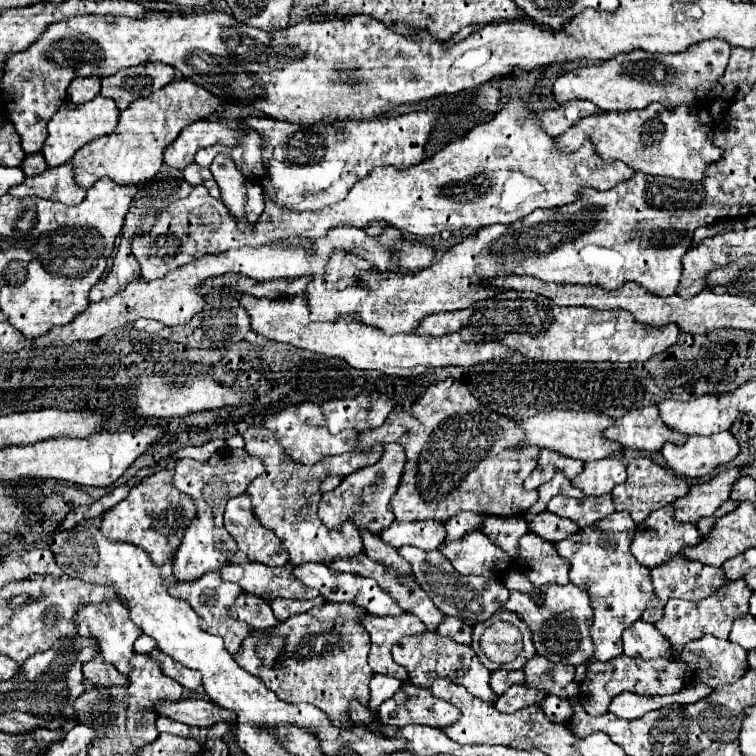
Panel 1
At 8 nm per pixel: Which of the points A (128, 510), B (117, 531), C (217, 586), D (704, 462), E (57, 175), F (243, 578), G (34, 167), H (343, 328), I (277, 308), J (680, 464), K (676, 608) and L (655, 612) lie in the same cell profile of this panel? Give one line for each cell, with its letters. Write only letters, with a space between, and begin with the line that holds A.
A B
C
D J
E
F
G
H I
K
L

